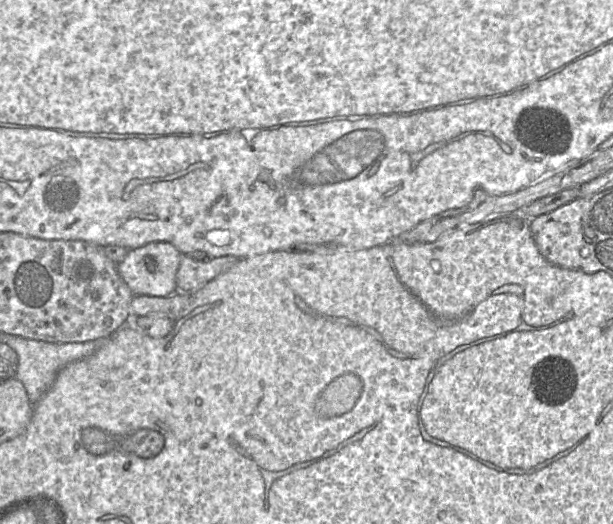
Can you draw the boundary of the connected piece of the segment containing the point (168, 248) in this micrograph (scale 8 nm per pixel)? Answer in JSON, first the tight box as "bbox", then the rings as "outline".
{"bbox":[117,241,183,296],"outline":[[[154,241],[131,249],[117,264],[117,269],[134,295],[169,296],[177,291],[176,275],[183,254],[167,241]]]}

